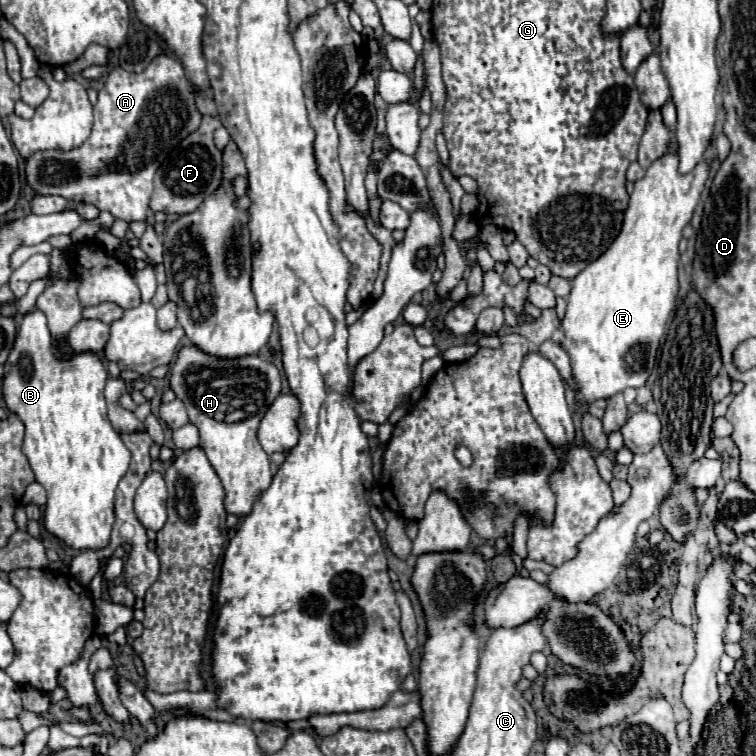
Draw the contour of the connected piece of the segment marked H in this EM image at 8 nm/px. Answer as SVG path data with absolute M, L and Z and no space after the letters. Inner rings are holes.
M186 346L172 366L170 386L184 402L190 422L200 430L200 448L206 452L226 492L226 512L238 518L252 510L254 498L272 482L272 472L264 470L264 450L256 440L256 430L260 416L264 416L264 404L272 404L280 394L280 384L278 368L264 354L220 360Z

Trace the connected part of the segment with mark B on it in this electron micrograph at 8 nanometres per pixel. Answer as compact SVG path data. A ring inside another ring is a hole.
M40 310L26 312L18 322L18 334L12 352L4 364L2 394L10 412L26 426L24 454L36 476L36 482L46 488L48 502L44 508L44 526L48 532L78 550L104 548L110 540L114 524L114 490L130 464L130 452L120 440L120 434L108 420L104 386L108 372L96 352L76 352L68 340L56 340L46 326L46 316Z

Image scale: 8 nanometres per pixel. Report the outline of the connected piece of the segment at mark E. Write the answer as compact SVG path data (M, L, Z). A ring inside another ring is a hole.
M710 144L704 152L704 160L700 160L700 164L696 164L696 168L688 174L678 172L676 146L670 148L664 156L660 156L660 160L654 160L648 166L644 178L634 182L634 192L630 194L630 202L624 212L622 230L616 236L616 240L598 260L588 264L588 268L584 268L572 280L572 292L570 292L566 316L562 320L562 328L566 334L562 348L570 354L574 380L580 386L576 394L578 412L584 412L588 408L588 402L592 400L610 398L628 386L640 388L642 384L646 384L656 364L656 354L666 334L668 320L676 310L676 298L680 290L678 242L682 240L682 230L690 222L694 208L700 202L704 182L710 174L712 156L714 156L714 146Z

